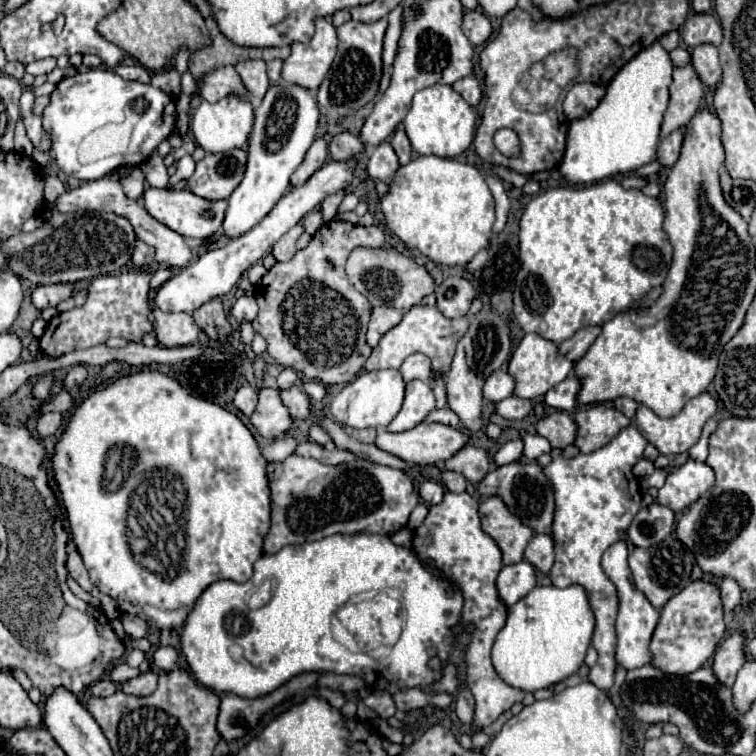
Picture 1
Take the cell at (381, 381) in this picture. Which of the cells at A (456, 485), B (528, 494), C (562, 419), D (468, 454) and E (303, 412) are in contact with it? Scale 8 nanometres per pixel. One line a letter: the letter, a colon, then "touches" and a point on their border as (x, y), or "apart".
A: apart
B: apart
C: apart
D: apart
E: apart

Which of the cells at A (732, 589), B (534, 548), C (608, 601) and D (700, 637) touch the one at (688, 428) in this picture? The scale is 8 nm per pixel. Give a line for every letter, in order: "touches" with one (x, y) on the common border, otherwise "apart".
A: apart
B: apart
C: touches (640, 432)
D: apart

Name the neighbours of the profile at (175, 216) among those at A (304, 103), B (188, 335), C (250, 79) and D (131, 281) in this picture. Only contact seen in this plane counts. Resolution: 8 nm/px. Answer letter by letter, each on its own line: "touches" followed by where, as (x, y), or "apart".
A: touches (223, 217)
B: apart
C: apart
D: apart

